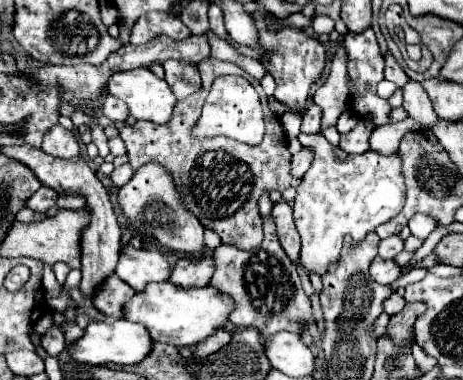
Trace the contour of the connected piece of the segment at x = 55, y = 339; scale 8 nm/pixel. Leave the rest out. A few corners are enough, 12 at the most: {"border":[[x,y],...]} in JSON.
{"border":[[59,325],[41,335],[41,347],[57,357],[65,349],[65,337]]}

